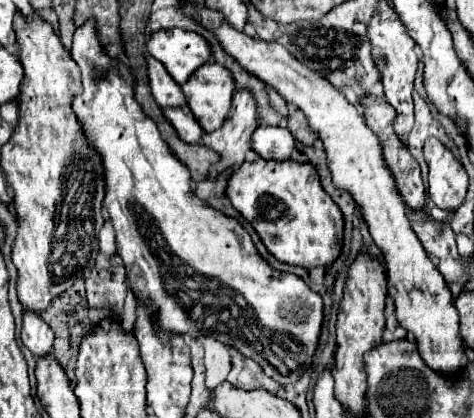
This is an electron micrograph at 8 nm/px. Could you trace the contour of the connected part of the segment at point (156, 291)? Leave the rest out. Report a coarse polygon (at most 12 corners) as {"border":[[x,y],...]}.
{"border":[[94,23],[72,99],[158,335],[214,337],[282,387],[322,297],[208,207]]}

